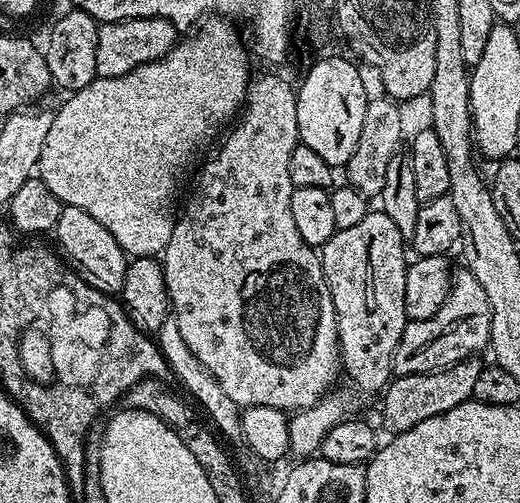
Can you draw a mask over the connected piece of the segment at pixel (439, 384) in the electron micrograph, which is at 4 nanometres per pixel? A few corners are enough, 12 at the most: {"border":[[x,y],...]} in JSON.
{"border":[[478,356],[396,376],[382,394],[388,434],[472,400]]}

